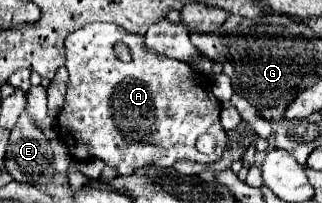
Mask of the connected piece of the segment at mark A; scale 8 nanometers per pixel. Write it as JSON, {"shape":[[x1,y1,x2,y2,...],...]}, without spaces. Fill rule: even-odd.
{"shape":[[90,23,66,37,66,69,70,73,66,103,56,117,60,141,68,147,76,161,100,159,108,167,116,167,118,175,132,175,138,167,158,165,170,167,178,159,192,159,196,163,214,163,226,151,228,135,220,125,220,101,212,93,210,79,194,73,188,63,150,53,142,47,142,35,126,33,114,23],[122,43,130,49,132,61,122,63,114,47],[202,133,216,137,212,155,196,151,196,139]]}

